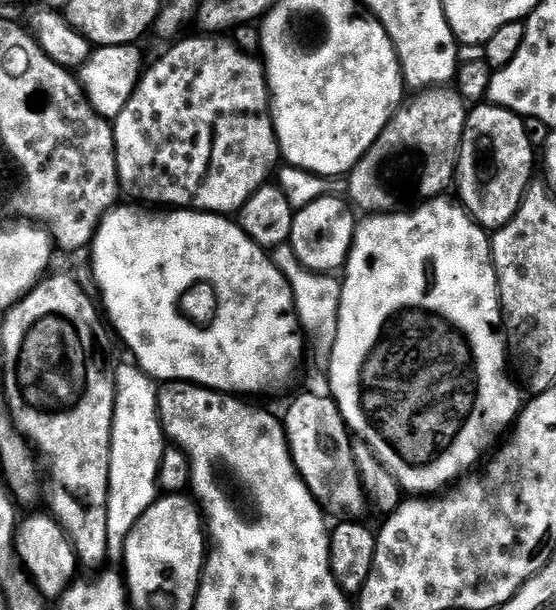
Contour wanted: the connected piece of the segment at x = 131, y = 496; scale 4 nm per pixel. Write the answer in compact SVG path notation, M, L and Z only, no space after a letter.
M137 364L118 365L115 368L115 402L118 406L115 408L115 421L112 423L112 447L110 448L110 490L108 491L108 558L122 559L126 556L126 540L132 531L132 527L136 527L136 523L140 519L140 515L144 515L144 511L148 511L148 507L152 507L154 502L160 496L159 473L161 471L162 456L167 451L167 435L165 429L155 428L155 433L150 433L147 437L122 437L129 429L134 429L138 425L138 421L134 417L142 416L144 422L154 424L158 419L157 403L158 394L160 392L159 384L154 378L147 376Z

